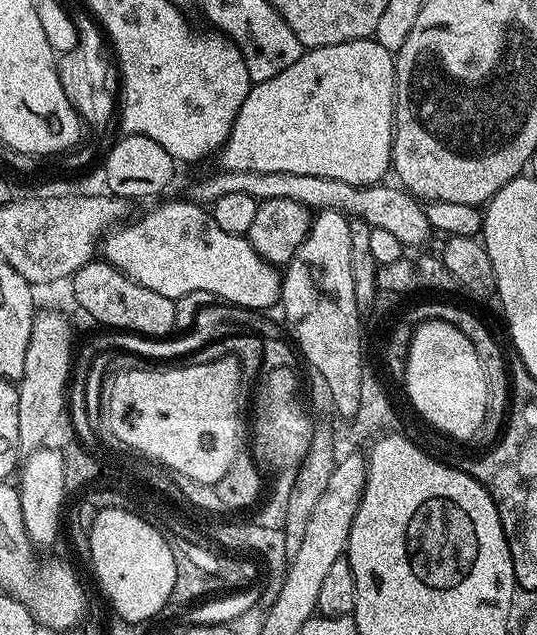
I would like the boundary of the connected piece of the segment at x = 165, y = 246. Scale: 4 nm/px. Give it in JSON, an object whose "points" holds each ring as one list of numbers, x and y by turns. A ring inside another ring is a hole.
{"points":[[190,199,182,200,155,205,140,221,128,220,108,232,101,245,102,256,125,276,172,299,187,292,207,291,212,298,228,306,241,305,245,309,264,311,278,306,280,270,262,257,246,236,217,227,204,206]]}

